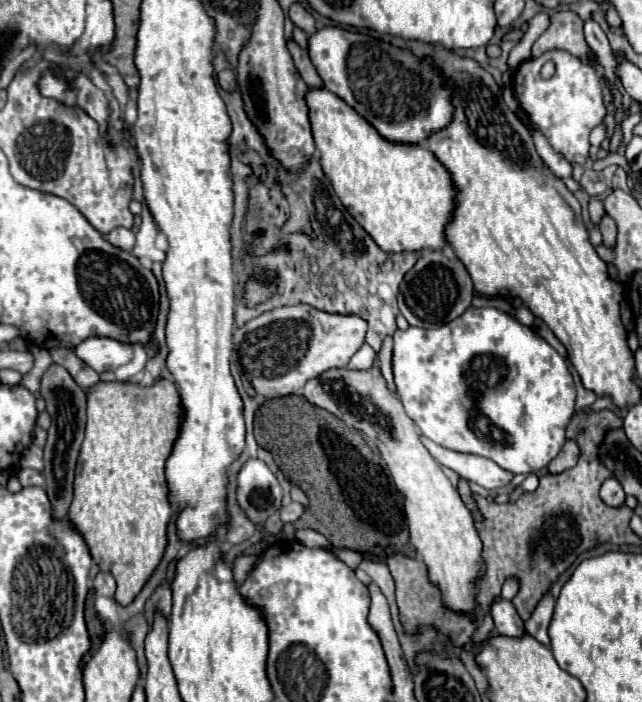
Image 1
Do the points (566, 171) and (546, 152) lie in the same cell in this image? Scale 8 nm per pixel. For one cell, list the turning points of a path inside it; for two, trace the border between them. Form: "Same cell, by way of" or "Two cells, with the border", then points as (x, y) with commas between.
Same cell, by way of (558, 169)

